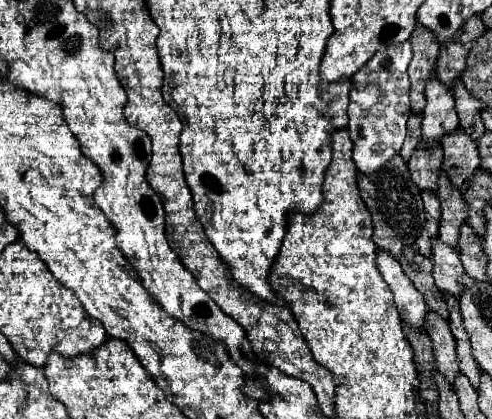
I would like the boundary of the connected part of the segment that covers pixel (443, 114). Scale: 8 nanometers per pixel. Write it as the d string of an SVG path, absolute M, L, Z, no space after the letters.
M435 74L427 82L425 98L427 98L427 104L423 108L423 122L421 122L423 136L441 140L443 134L457 130L459 120L455 112L453 94L447 86L443 86L443 82L439 82Z

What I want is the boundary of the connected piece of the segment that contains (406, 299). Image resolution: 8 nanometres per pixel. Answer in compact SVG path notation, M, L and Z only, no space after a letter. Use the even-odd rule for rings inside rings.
M377 248L377 268L393 292L395 306L401 318L411 328L421 330L427 314L427 304L423 302L423 296L419 294L419 290L415 290L415 286L411 286L409 278L403 274L401 264L395 258L391 258L391 254Z

